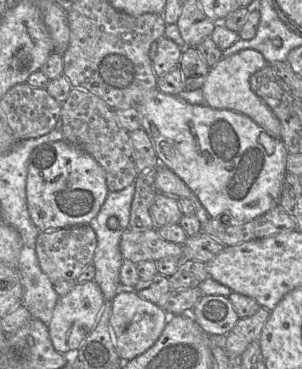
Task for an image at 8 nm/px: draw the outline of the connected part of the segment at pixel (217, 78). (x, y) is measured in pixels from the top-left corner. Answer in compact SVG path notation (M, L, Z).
M243 49L224 56L210 68L201 88L205 104L215 109L232 110L251 118L274 137L280 139L281 123L269 106L251 89L250 78L258 70L269 65L263 55L254 49Z

